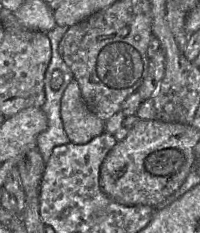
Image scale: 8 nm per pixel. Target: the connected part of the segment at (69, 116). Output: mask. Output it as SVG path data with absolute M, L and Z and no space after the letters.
M74 78L61 98L61 119L68 138L75 144L86 144L105 131L104 121L86 105Z

